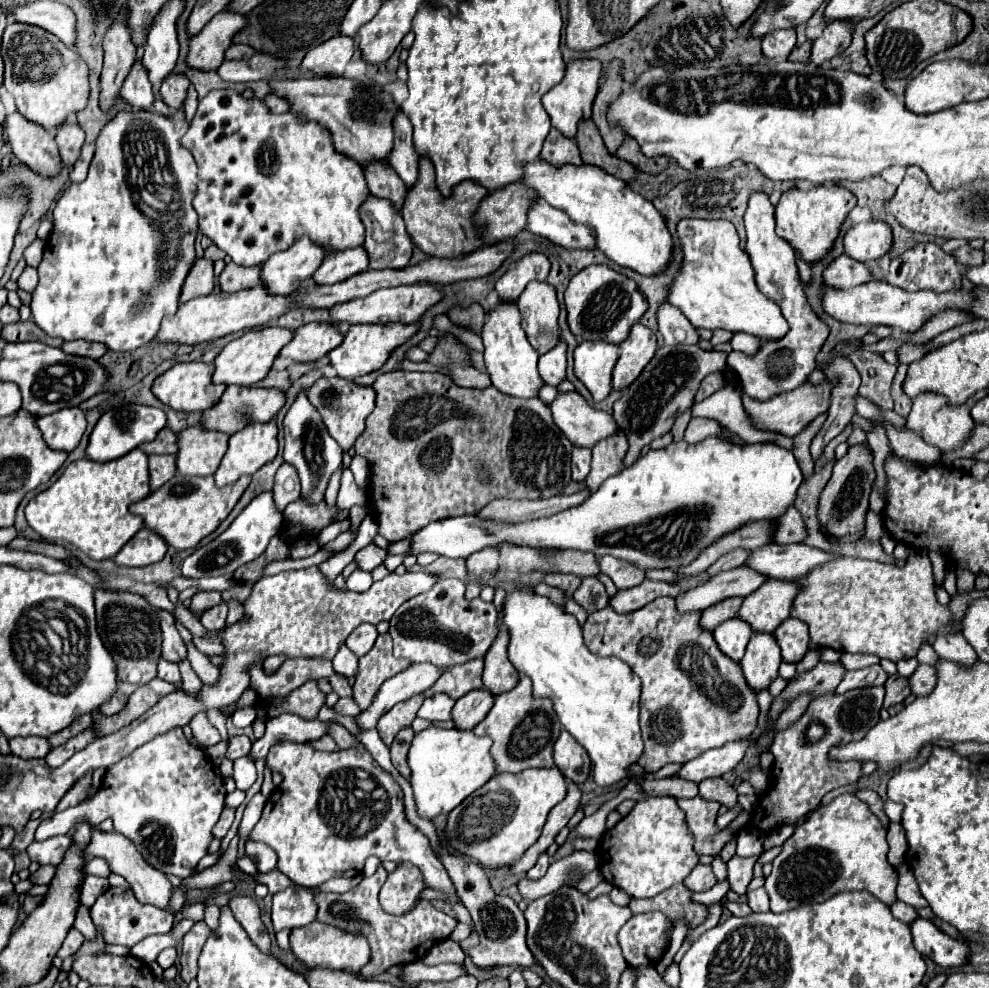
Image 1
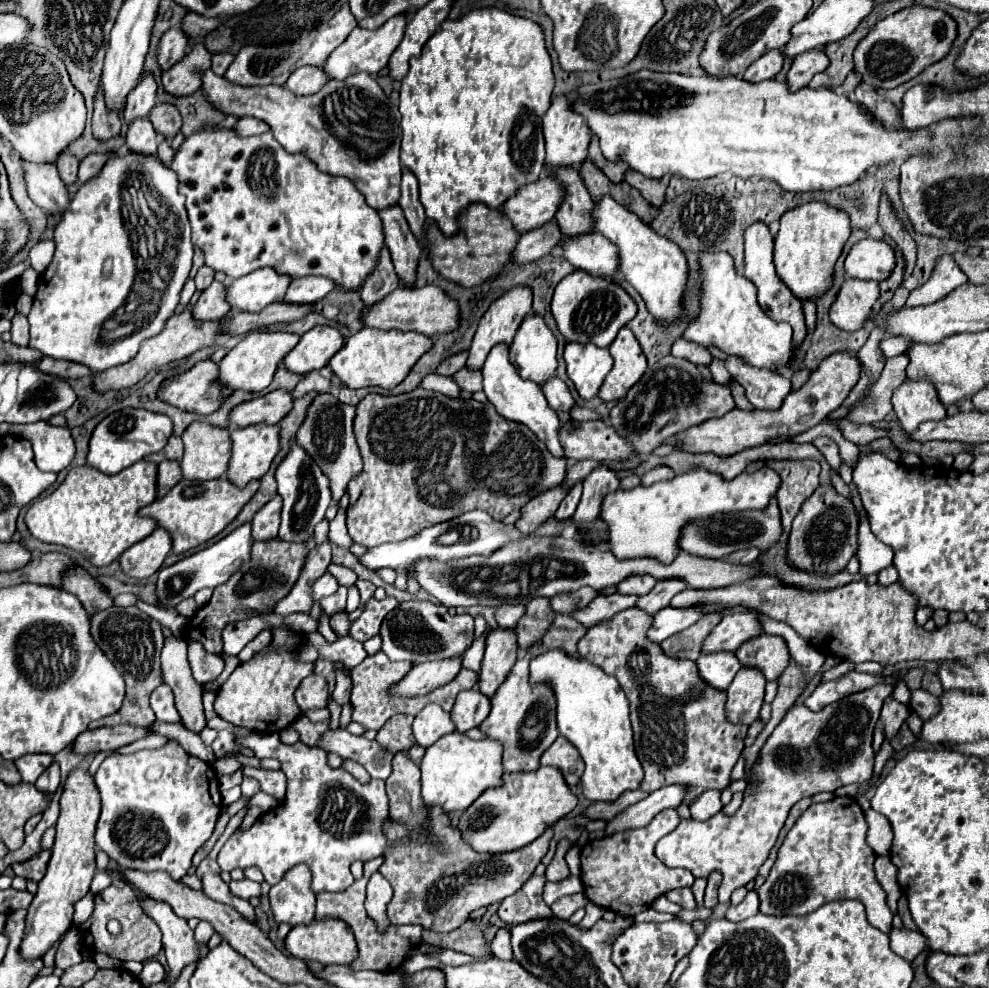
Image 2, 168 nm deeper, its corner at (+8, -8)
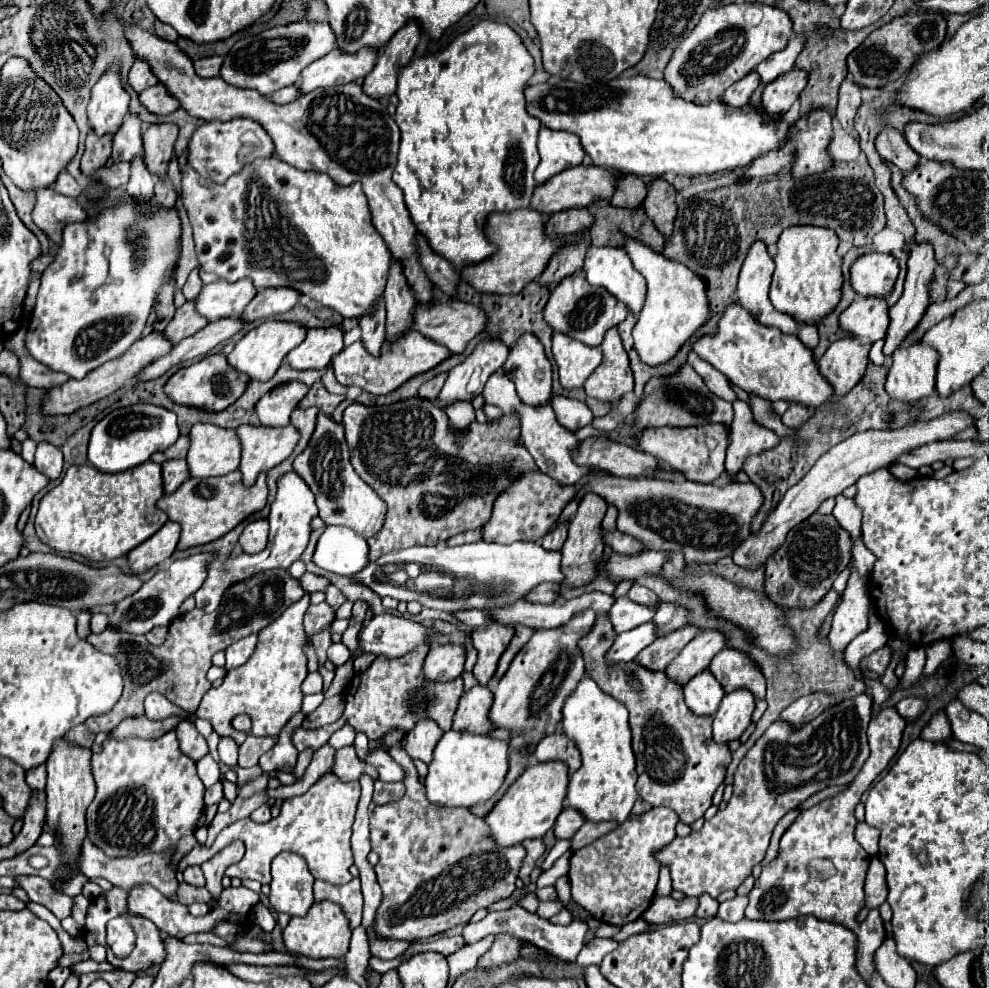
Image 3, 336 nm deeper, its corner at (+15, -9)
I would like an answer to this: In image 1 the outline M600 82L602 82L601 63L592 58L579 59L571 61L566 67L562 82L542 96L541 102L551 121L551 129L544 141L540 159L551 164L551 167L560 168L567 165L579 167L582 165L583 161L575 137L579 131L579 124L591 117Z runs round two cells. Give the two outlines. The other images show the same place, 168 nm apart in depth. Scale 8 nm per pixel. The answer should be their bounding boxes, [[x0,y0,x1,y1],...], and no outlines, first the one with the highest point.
[[541,58,602,139],[540,128,583,168]]

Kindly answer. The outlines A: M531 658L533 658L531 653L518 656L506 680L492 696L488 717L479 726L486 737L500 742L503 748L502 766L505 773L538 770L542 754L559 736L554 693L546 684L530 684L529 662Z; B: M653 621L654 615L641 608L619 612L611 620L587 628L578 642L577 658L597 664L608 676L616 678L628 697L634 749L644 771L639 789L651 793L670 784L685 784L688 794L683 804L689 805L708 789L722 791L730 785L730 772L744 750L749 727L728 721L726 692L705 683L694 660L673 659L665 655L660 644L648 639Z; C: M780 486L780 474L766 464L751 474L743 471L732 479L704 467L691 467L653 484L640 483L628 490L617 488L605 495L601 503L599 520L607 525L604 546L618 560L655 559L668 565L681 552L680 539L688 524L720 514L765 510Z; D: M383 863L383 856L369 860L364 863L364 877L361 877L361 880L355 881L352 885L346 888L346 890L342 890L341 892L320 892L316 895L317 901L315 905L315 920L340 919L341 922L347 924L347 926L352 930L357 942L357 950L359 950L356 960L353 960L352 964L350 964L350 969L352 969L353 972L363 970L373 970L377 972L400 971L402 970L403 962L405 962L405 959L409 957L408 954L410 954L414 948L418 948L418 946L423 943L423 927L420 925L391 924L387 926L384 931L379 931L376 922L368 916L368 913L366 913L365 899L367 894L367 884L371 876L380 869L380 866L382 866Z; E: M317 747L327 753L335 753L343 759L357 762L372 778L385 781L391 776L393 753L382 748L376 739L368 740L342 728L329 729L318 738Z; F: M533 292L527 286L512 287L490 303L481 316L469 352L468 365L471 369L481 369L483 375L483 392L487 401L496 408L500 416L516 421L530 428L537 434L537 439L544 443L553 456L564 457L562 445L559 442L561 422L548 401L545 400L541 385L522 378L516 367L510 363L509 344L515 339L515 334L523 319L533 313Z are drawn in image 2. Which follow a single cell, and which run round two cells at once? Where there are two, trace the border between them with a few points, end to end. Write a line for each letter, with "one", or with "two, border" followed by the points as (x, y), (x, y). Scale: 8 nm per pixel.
A: one
B: one
C: one
D: one
E: one
F: two, border (508, 345), (502, 342), (497, 343), (485, 356), (481, 369)

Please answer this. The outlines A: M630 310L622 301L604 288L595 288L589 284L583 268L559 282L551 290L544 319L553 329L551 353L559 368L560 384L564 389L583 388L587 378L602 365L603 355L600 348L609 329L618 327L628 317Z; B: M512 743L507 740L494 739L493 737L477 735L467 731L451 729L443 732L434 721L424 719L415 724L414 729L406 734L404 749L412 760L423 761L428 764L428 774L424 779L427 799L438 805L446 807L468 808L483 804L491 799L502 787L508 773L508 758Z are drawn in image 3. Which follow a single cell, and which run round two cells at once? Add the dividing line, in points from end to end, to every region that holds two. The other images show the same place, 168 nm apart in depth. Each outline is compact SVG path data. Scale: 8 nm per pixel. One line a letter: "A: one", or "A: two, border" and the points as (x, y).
A: two, border (554, 332), (557, 331), (590, 346), (599, 347)
B: two, border (443, 732), (434, 746), (432, 759), (427, 763)

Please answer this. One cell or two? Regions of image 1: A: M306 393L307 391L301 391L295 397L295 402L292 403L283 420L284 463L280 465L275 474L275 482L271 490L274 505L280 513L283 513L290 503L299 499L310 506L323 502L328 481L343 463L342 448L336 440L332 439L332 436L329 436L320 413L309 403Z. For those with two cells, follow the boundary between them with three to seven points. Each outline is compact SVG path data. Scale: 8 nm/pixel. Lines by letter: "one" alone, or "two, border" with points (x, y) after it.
A: two, border (284, 463), (295, 469), (299, 480), (300, 498)

